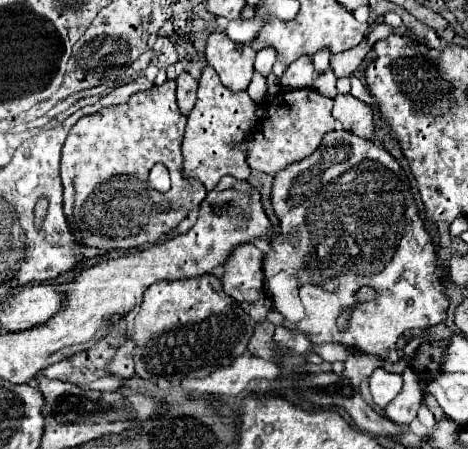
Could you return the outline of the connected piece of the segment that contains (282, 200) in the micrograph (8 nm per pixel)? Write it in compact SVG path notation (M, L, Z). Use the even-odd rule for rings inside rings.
M331 131L323 137L313 155L291 163L275 175L271 203L281 229L279 235L271 239L271 251L263 255L263 273L265 279L279 271L299 279L301 301L307 315L297 325L297 331L305 333L311 343L341 343L391 363L401 359L409 363L411 357L397 353L397 339L407 329L429 327L447 319L449 297L443 287L447 269L437 259L433 239L419 217L409 179L389 151L349 131ZM363 285L375 287L377 295L371 301L357 303L355 295ZM343 311L349 313L349 321L347 329L339 331L337 317Z

